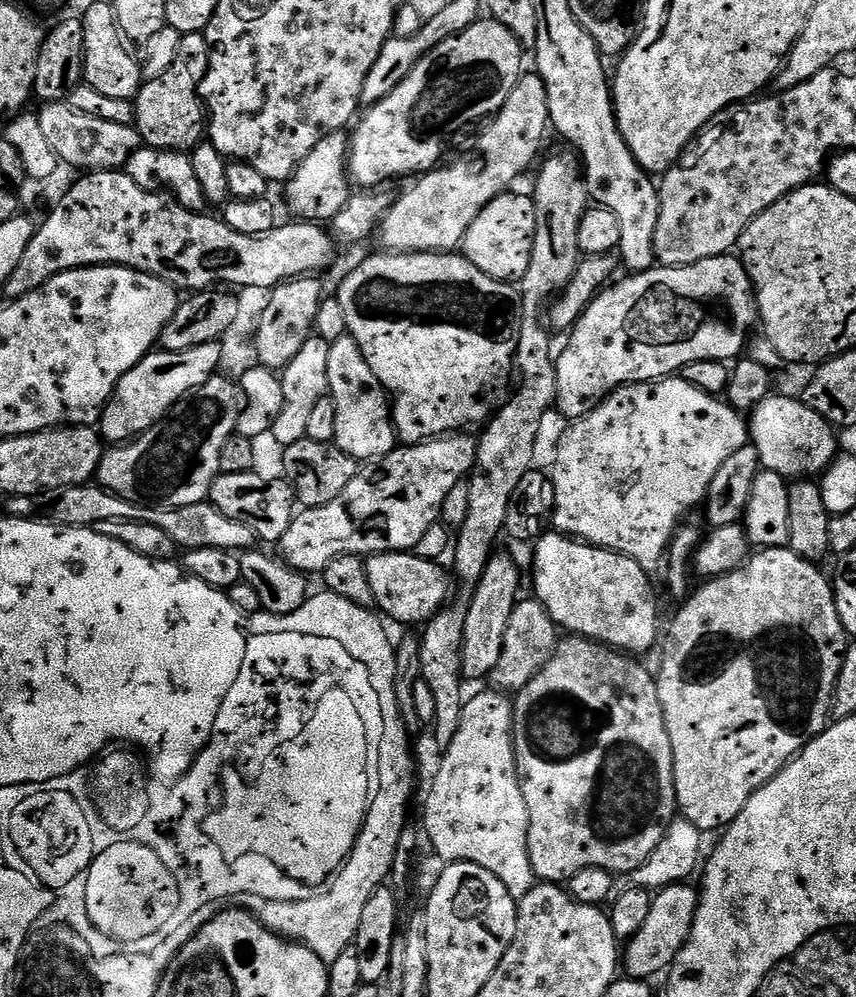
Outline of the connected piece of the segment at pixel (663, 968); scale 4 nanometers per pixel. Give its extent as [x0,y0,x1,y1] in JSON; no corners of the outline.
[622,882,700,980]

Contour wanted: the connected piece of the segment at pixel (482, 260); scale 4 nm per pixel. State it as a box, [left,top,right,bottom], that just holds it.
[462,190,538,282]

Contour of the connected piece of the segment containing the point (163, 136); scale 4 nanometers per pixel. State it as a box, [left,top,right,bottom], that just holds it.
[134,32,211,154]

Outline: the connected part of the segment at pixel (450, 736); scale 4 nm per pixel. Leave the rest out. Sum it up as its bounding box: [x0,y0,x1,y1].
[419,603,467,749]

